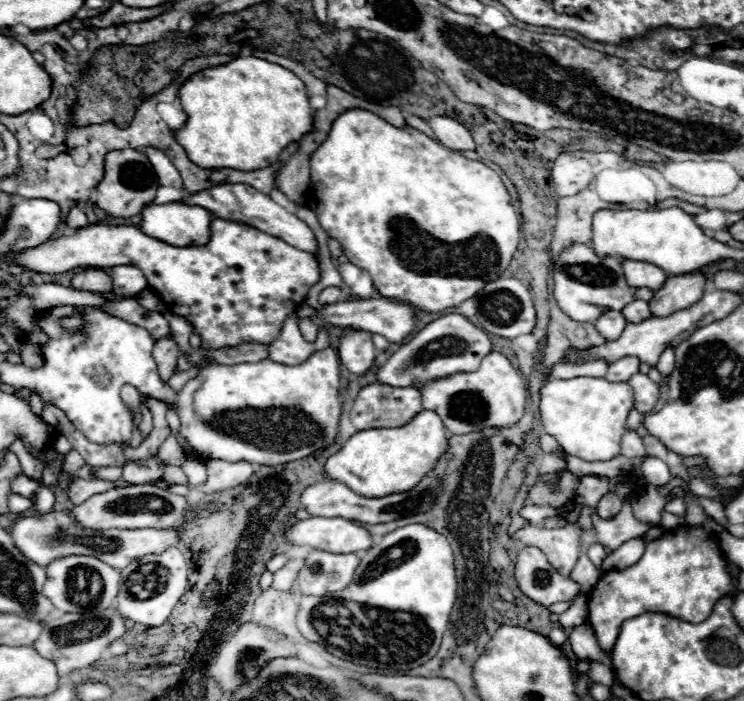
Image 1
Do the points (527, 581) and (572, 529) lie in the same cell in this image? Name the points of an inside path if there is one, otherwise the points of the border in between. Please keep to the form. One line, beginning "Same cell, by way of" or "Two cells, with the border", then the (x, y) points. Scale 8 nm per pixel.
Two cells, with the border (520, 547), (537, 547), (540, 551), (544, 552), (552, 567), (562, 577), (570, 578)

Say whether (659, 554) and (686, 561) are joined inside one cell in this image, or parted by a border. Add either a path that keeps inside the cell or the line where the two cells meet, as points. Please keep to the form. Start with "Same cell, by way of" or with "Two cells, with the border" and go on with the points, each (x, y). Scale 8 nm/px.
Same cell, by way of (661, 561)

